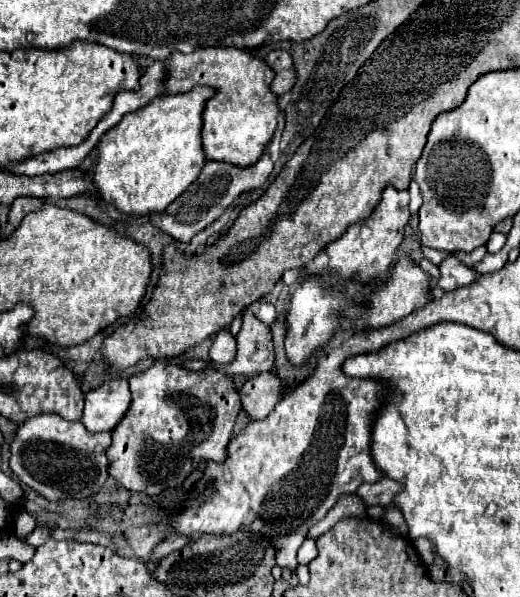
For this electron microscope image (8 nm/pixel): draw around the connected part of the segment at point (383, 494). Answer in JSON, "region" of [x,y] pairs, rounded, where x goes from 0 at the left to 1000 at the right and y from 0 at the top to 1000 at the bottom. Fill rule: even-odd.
{"region":[[[731,801],[719,811],[700,811],[688,817],[688,831],[696,831],[696,838],[704,841],[704,848],[750,848],[754,834],[773,821],[777,814],[769,814],[769,807],[754,807],[754,801]]]}

